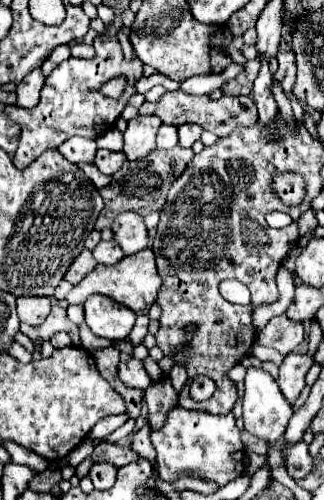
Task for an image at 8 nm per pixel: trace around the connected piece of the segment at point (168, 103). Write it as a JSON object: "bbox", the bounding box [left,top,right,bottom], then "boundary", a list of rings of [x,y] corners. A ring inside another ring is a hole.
{"bbox":[140,89,258,137],"boundary":[[[182,89],[164,93],[156,103],[144,101],[140,107],[140,115],[158,115],[162,119],[162,123],[174,125],[174,127],[184,125],[184,123],[196,123],[202,129],[214,133],[216,137],[228,137],[236,127],[251,127],[258,120],[256,105],[250,97],[222,95],[220,99],[212,99],[208,95],[202,95],[202,97],[190,95],[190,93],[184,93]]]}

